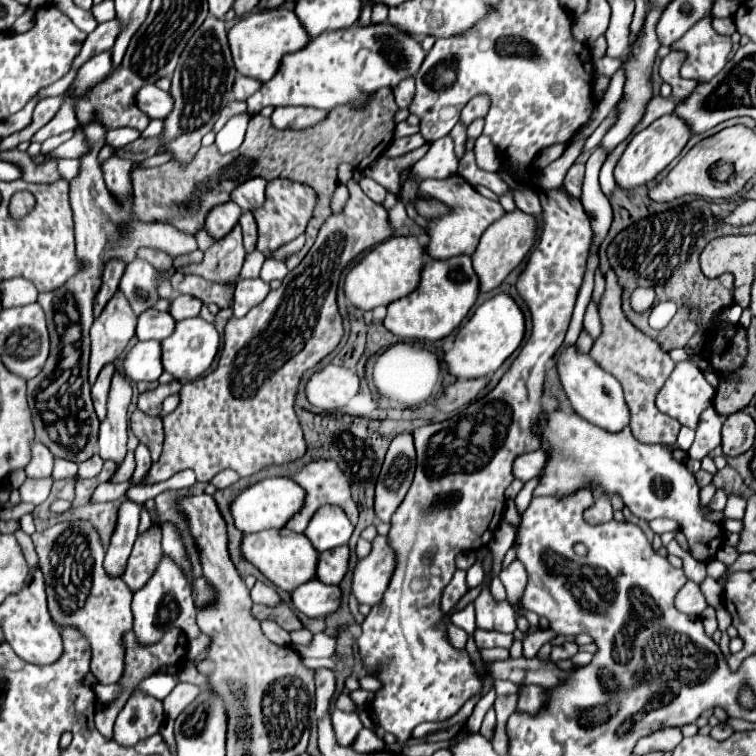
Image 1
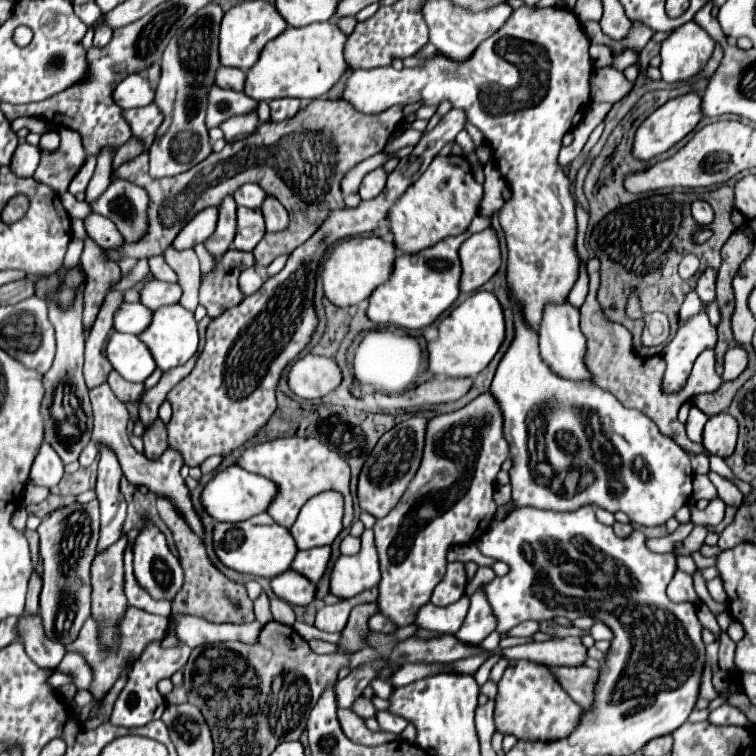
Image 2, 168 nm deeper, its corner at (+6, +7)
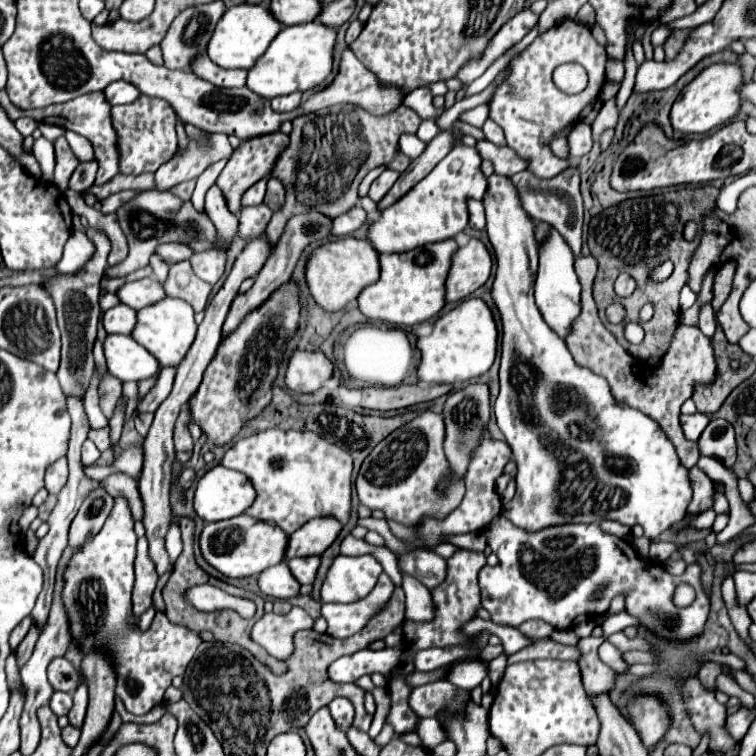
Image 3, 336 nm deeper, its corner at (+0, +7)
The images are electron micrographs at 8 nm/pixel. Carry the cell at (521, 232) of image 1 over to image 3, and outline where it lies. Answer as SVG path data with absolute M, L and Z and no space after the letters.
M471 238L467 246L459 248L451 256L451 268L445 280L447 302L459 302L481 288L491 274L491 266L493 260L485 244L477 238Z

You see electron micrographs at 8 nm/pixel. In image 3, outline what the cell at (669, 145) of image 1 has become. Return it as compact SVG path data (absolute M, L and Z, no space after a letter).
M719 62L701 70L679 94L671 108L671 124L683 134L707 134L709 130L729 122L739 114L741 96L739 88L743 86L743 70L739 62Z

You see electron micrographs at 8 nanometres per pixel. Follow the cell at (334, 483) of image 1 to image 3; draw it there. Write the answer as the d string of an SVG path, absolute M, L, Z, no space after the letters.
M263 430L237 440L219 464L243 472L255 484L257 496L245 514L263 522L273 522L283 528L285 534L293 534L313 518L333 516L341 524L349 520L353 458L315 432Z

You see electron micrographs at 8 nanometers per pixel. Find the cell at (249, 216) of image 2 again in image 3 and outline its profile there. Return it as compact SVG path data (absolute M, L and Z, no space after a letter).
M265 204L251 206L251 208L241 208L239 214L239 236L245 240L251 240L259 234L265 232L269 220L271 220L271 208Z

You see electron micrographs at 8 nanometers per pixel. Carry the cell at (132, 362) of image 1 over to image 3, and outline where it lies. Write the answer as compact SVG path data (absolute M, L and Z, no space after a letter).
M111 334L103 342L103 350L109 374L121 382L139 382L147 376L153 376L159 368L159 362L145 348L141 348L141 344L131 340L131 336Z

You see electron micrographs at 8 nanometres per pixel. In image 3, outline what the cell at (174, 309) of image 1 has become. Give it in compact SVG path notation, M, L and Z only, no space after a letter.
M151 276L135 280L135 282L127 282L115 294L117 294L117 298L119 298L121 304L127 304L133 310L145 308L149 304L159 302L159 298L161 300L165 298L163 286L155 278L151 278Z

